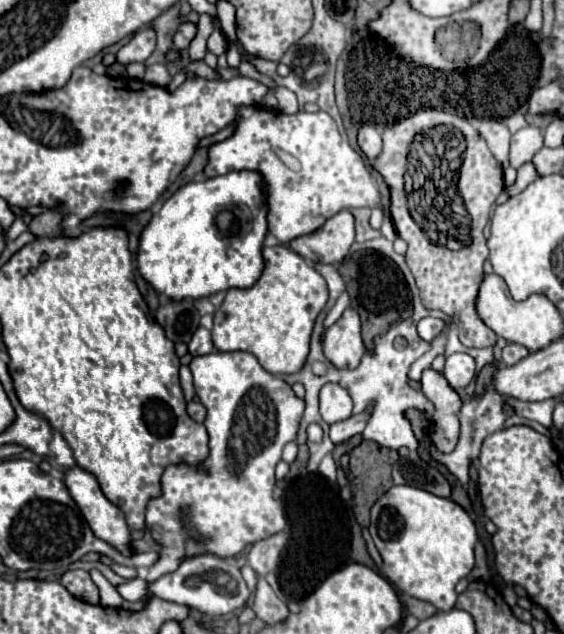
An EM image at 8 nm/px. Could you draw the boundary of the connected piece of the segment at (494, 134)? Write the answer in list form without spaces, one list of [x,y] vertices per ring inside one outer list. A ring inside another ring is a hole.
[[[485,119],[479,127],[481,137],[487,141],[491,153],[495,155],[495,159],[503,165],[509,167],[509,141],[511,141],[511,133],[509,129],[493,119]]]

